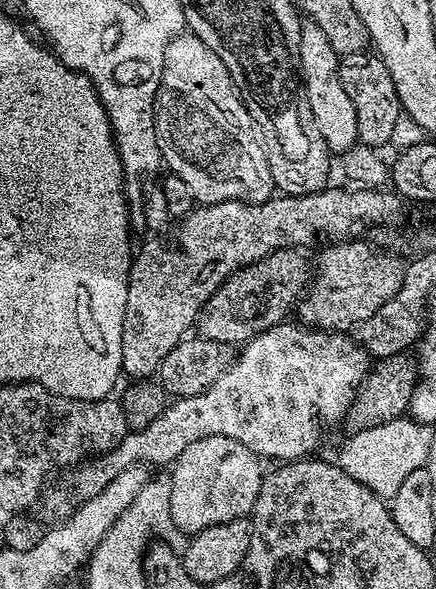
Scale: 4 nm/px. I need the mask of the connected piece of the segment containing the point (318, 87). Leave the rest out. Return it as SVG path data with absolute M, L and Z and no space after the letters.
M309 21L303 22L300 33L302 84L306 90L308 105L312 109L312 117L316 117L316 125L320 125L320 133L334 153L343 153L358 143L356 109L352 109L352 100L348 93L344 93L344 85L340 85L339 66L338 51L332 49L332 41L328 41L328 37L324 35L324 29Z

